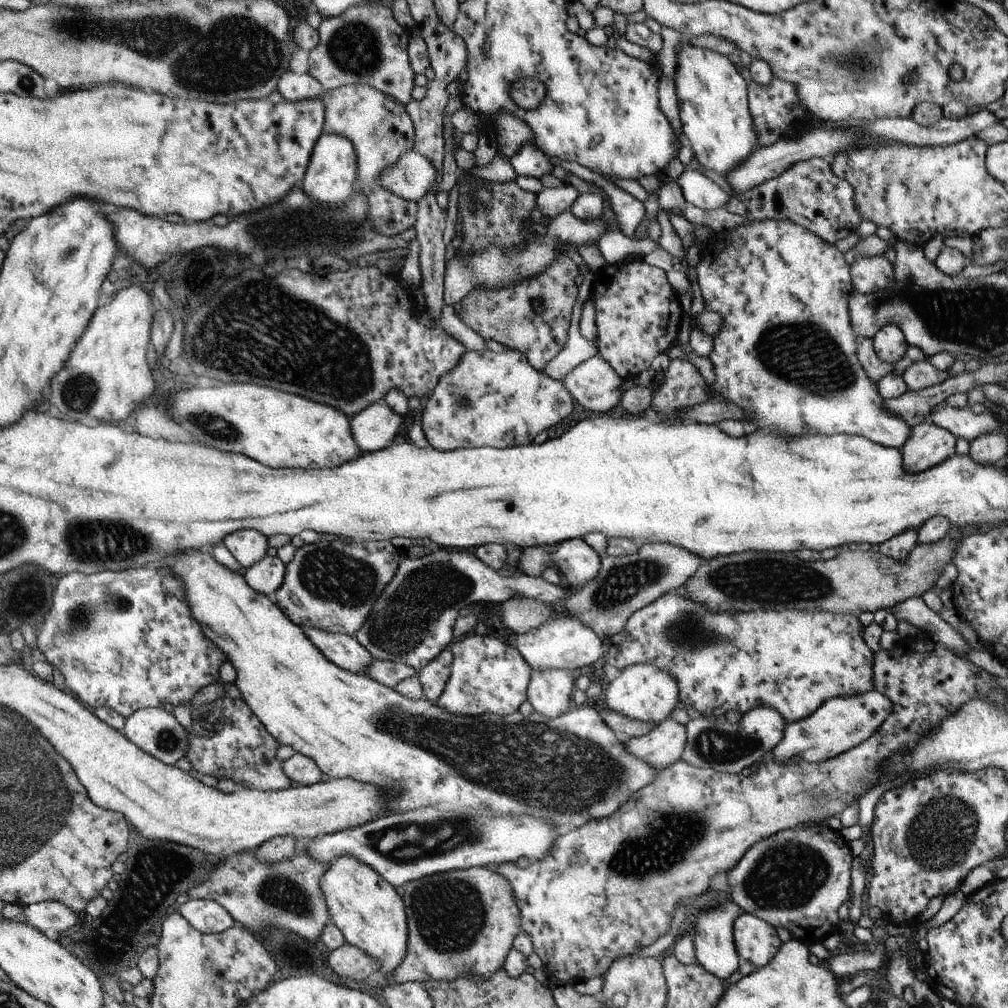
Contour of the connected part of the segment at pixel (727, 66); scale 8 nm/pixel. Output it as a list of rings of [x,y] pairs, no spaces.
[[[686,42],[677,51],[677,67],[673,76],[677,105],[685,142],[691,144],[693,155],[706,170],[713,170],[726,176],[738,163],[741,163],[753,150],[758,148],[753,120],[749,111],[747,86],[738,65],[722,53],[700,48]]]

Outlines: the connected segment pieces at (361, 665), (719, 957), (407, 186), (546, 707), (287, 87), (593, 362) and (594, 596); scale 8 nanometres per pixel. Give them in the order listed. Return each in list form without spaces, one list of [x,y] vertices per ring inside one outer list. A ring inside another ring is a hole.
[[[302,628],[307,637],[325,654],[328,660],[348,672],[366,675],[367,669],[375,660],[365,645],[354,636]]]
[[[735,902],[718,903],[699,913],[694,922],[694,946],[697,962],[724,982],[738,970],[739,954],[733,939],[733,925],[736,918],[745,913]]]
[[[412,150],[405,152],[388,170],[382,171],[382,188],[401,199],[417,203],[433,187],[435,170],[428,159]]]
[[[566,669],[533,671],[528,702],[539,715],[555,719],[573,707],[575,683],[572,671]]]
[[[289,68],[281,74],[277,90],[284,100],[290,102],[321,97],[325,91],[310,73],[296,74]]]
[[[599,354],[579,364],[563,384],[573,399],[593,413],[606,413],[621,403],[623,378]]]
[[[668,543],[643,544],[633,555],[606,554],[601,557],[595,579],[589,580],[566,600],[566,610],[605,642],[626,626],[632,613],[654,602],[660,595],[682,591],[702,563],[699,556]]]

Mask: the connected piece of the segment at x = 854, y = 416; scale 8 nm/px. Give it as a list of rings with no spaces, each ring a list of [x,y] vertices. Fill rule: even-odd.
[[[752,221],[750,224],[732,229],[724,234],[720,234],[714,244],[707,240],[700,252],[700,261],[695,266],[697,271],[697,282],[703,294],[704,309],[721,314],[724,319],[722,330],[713,336],[714,346],[709,358],[714,365],[716,380],[708,386],[717,394],[721,394],[726,402],[733,402],[745,412],[745,420],[742,421],[749,430],[770,429],[780,431],[785,435],[796,434],[859,434],[881,444],[885,447],[901,449],[909,439],[911,428],[897,416],[888,412],[883,406],[884,400],[877,391],[877,383],[872,383],[864,372],[858,360],[857,347],[859,338],[854,332],[849,317],[848,301],[854,294],[851,283],[850,267],[844,260],[844,255],[836,249],[834,245],[822,240],[819,236],[805,229],[802,225],[794,224],[790,221]],[[810,344],[810,362],[802,360],[800,356],[800,346]]]

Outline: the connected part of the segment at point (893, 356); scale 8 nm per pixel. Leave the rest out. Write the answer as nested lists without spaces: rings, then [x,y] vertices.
[[[891,324],[877,329],[872,342],[878,358],[882,362],[890,364],[898,362],[909,347],[902,330]]]

